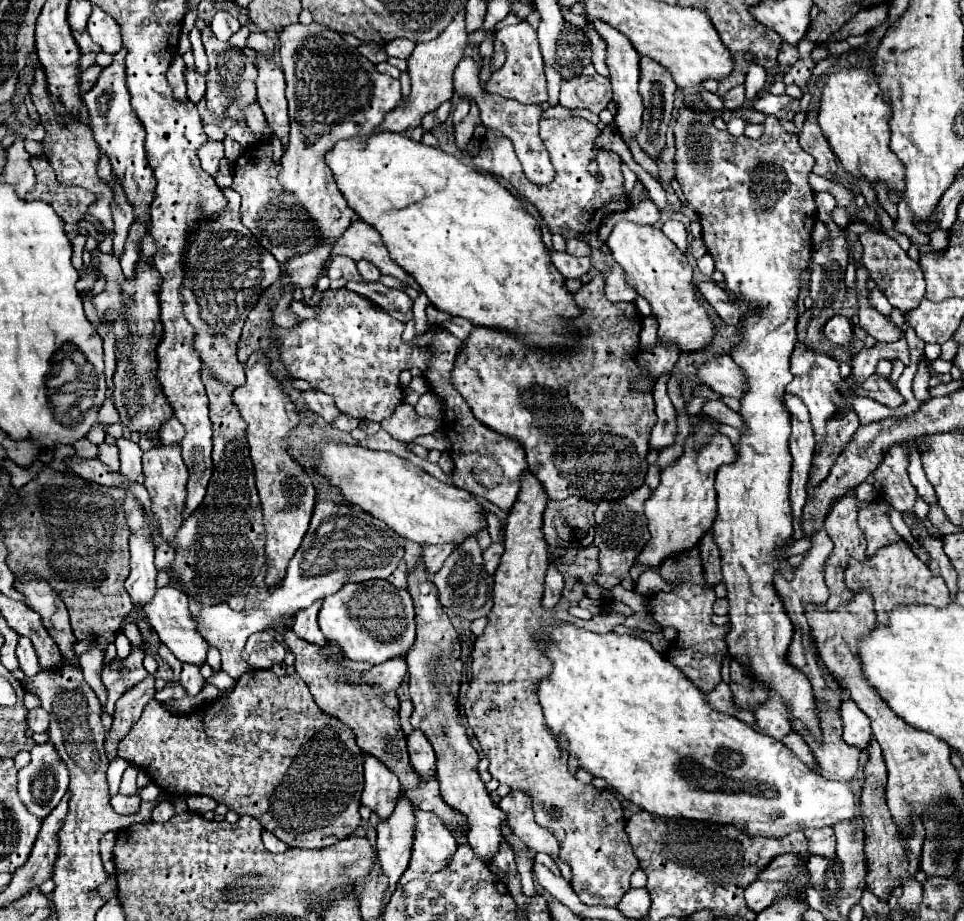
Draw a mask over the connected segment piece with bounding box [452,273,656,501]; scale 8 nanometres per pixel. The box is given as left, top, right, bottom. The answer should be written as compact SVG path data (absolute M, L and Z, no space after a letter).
M602 273L582 285L582 289L574 293L574 299L584 307L580 319L574 319L576 327L580 327L578 353L536 351L528 349L510 333L474 327L456 357L452 385L466 399L478 421L524 443L528 469L542 481L550 499L562 501L570 495L580 495L588 501L620 499L644 485L648 441L656 423L650 377L638 377L640 391L630 391L630 377L642 373L636 365L642 315L634 303L612 303L606 299Z

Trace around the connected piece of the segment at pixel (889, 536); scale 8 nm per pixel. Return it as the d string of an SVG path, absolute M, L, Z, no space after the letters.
M880 495L872 505L860 509L858 527L864 531L864 537L868 541L866 555L874 555L880 547L886 547L888 543L896 543L896 539L902 539L890 523L890 509L892 505L884 503Z

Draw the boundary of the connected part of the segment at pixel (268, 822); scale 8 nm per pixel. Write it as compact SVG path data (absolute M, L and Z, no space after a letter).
M248 671L236 681L230 695L208 701L190 713L172 713L152 699L132 731L118 743L118 753L128 763L146 769L164 795L208 795L238 815L256 817L288 847L330 847L350 837L360 825L362 751L342 721L316 707L308 685L296 673L276 677L272 671Z

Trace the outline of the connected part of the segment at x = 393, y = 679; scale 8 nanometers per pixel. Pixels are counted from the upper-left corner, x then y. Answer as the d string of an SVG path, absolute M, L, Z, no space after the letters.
M396 657L396 659L388 659L388 663L376 665L372 667L366 677L362 675L362 681L366 681L368 685L378 685L384 691L396 691L406 675L408 667L406 667L406 659L404 657Z

